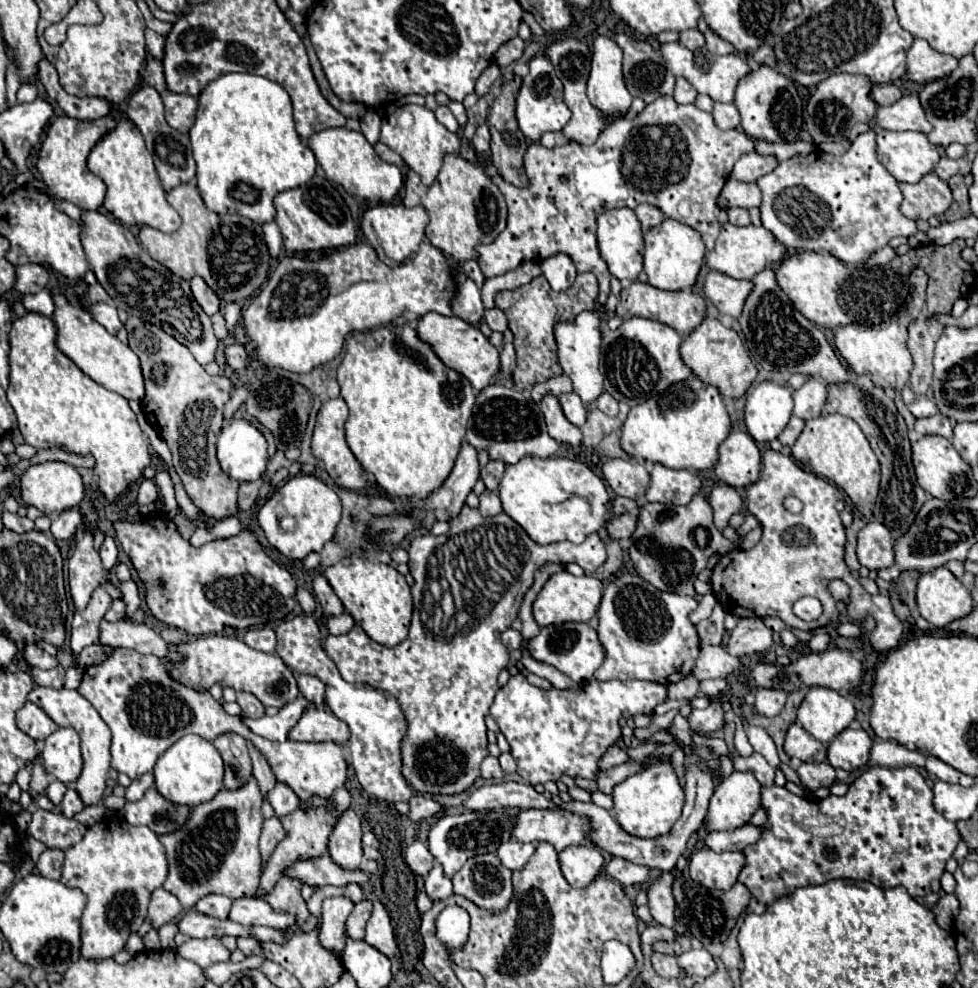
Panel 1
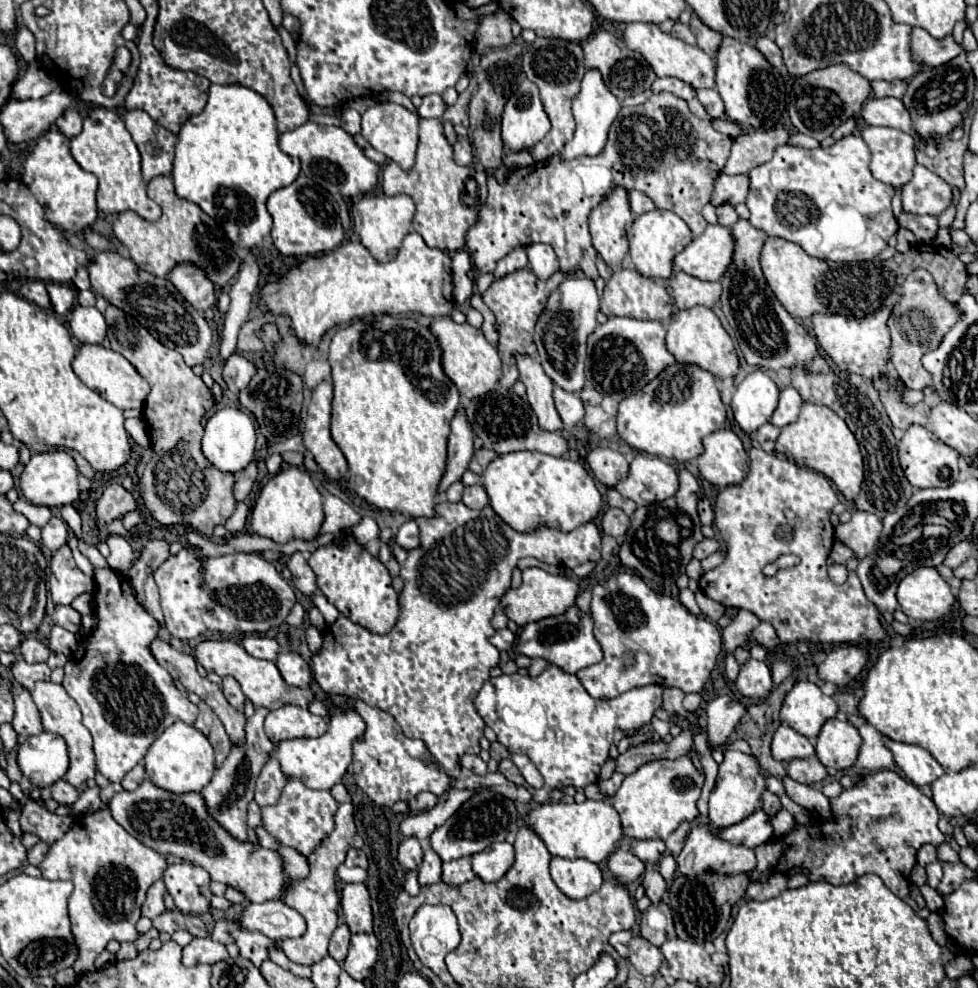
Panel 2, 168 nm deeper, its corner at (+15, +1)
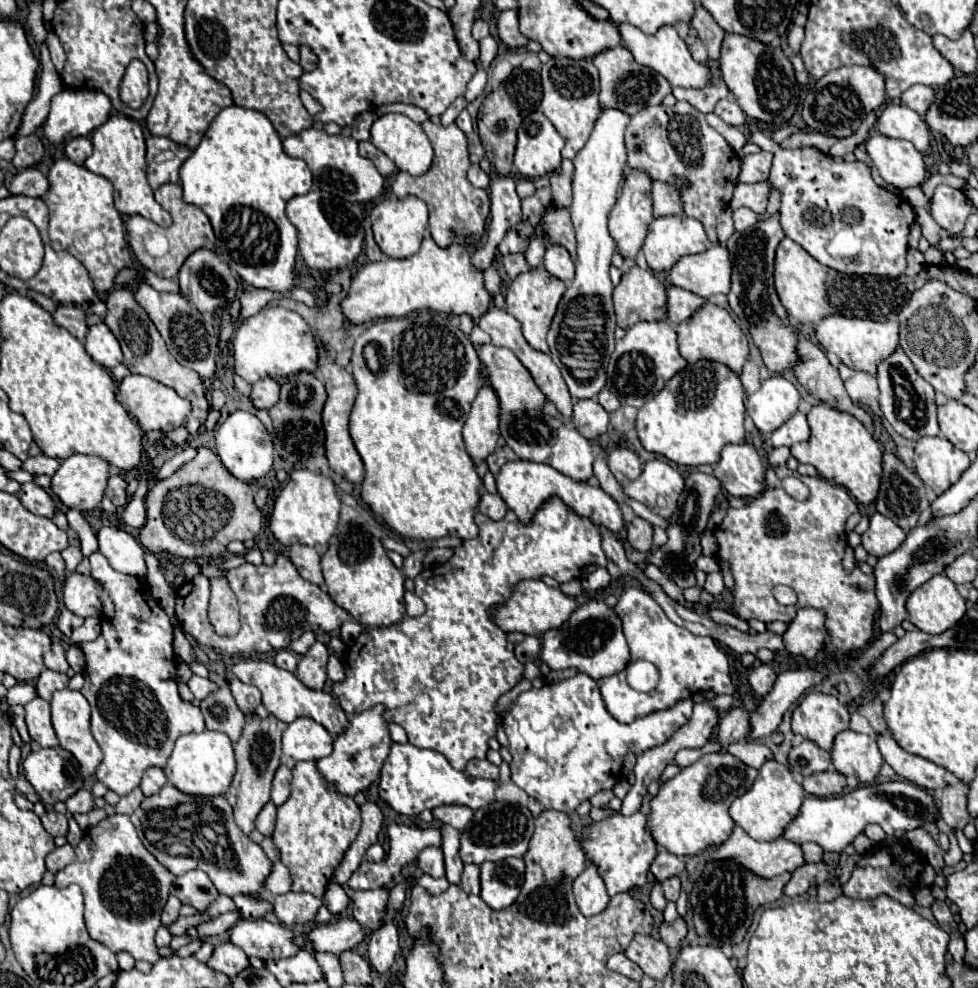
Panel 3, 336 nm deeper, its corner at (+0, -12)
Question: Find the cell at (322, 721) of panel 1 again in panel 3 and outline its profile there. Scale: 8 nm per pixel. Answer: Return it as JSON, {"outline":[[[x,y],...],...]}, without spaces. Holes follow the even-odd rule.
{"outline":[[[299,717],[283,733],[281,763],[293,769],[299,761],[317,761],[333,751],[333,737],[329,731],[309,717]]]}

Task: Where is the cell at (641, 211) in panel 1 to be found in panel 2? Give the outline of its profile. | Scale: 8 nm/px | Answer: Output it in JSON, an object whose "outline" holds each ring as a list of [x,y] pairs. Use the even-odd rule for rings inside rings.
{"outline":[[[632,190],[632,192],[630,192],[630,206],[632,206],[632,212],[634,212],[636,216],[656,208],[656,206],[654,206],[654,202],[652,202],[646,194],[640,194],[638,190]]]}

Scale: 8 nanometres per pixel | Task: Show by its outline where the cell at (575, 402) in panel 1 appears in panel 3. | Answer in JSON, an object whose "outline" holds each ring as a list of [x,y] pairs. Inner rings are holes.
{"outline":[[[579,399],[573,405],[573,423],[575,429],[585,437],[585,439],[597,439],[603,435],[609,427],[609,415],[599,403],[593,399]]]}

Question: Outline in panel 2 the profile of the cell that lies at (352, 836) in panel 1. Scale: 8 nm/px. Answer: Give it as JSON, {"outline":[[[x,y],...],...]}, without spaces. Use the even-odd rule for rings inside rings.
{"outline":[[[350,802],[340,804],[334,820],[336,820],[334,832],[308,856],[310,876],[304,880],[291,880],[288,886],[284,888],[282,902],[288,902],[288,906],[298,910],[308,924],[308,930],[306,930],[304,936],[300,936],[298,940],[284,940],[282,942],[284,954],[296,964],[314,964],[314,962],[322,960],[328,954],[328,940],[338,926],[336,906],[338,906],[340,900],[338,900],[338,892],[336,892],[336,868],[344,862],[346,852],[350,848],[350,832],[352,832],[352,838],[356,834],[354,806]]]}

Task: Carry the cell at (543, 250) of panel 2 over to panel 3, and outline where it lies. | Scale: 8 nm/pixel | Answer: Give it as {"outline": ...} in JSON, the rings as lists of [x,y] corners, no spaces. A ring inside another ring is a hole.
{"outline":[[[553,245],[553,247],[547,249],[543,265],[545,265],[545,269],[553,277],[557,277],[557,279],[561,279],[565,283],[571,281],[573,275],[575,275],[575,265],[573,265],[567,249],[565,247],[559,247],[559,245]]]}

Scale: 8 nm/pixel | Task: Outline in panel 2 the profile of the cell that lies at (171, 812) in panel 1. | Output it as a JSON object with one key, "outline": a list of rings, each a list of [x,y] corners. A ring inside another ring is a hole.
{"outline":[[[144,780],[134,792],[118,792],[110,800],[110,810],[114,820],[144,846],[162,856],[172,854],[186,862],[200,864],[204,870],[208,870],[214,882],[240,890],[250,902],[276,900],[284,894],[288,876],[282,870],[280,856],[250,840],[236,842],[236,838],[232,838],[232,834],[228,834],[218,822],[212,822],[200,792],[172,794],[154,786],[150,780]]]}

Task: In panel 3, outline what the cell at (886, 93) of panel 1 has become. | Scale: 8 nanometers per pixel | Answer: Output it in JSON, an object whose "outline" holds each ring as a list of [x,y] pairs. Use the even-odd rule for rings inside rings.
{"outline":[[[915,85],[915,87],[909,87],[901,97],[899,101],[907,107],[911,107],[913,111],[917,111],[919,115],[925,115],[927,107],[931,105],[931,99],[933,99],[935,91],[931,87],[923,87],[923,85]]]}

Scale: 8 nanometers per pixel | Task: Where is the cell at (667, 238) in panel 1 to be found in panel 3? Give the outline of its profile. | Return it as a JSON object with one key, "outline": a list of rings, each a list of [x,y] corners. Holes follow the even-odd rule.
{"outline":[[[669,215],[663,219],[653,219],[643,245],[643,253],[649,269],[655,273],[663,273],[663,271],[669,271],[681,257],[691,253],[703,253],[709,247],[711,247],[711,241],[707,239],[705,229],[697,219],[691,219],[685,215]]]}

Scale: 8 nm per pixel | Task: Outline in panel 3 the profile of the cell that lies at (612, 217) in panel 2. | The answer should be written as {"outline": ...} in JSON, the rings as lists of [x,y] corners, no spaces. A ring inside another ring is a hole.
{"outline":[[[633,171],[625,175],[625,183],[621,189],[621,195],[617,197],[617,203],[611,209],[609,215],[609,233],[613,237],[613,241],[617,243],[617,251],[623,255],[623,259],[637,259],[637,253],[643,247],[643,241],[647,237],[647,227],[653,221],[651,215],[651,179],[647,179],[647,175]]]}

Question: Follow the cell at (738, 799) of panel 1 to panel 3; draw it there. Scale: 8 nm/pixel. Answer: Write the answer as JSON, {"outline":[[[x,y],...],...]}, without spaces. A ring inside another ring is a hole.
{"outline":[[[771,759],[763,763],[753,785],[731,803],[729,815],[735,821],[735,825],[741,827],[755,841],[773,841],[781,837],[787,823],[797,815],[803,799],[805,799],[805,791],[799,783],[795,783],[791,771]]]}

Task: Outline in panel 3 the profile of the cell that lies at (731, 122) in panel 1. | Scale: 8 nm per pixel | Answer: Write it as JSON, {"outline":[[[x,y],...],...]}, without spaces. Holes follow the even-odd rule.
{"outline":[[[721,99],[715,105],[715,115],[719,115],[725,123],[735,125],[735,127],[739,127],[739,125],[745,123],[745,115],[743,115],[741,107],[735,101],[731,101],[731,99]]]}

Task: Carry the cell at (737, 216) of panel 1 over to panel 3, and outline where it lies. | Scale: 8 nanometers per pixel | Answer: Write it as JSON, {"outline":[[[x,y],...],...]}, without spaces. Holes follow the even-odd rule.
{"outline":[[[735,209],[733,211],[733,221],[735,221],[735,229],[737,231],[745,231],[749,227],[753,227],[757,223],[757,215],[751,209]]]}

